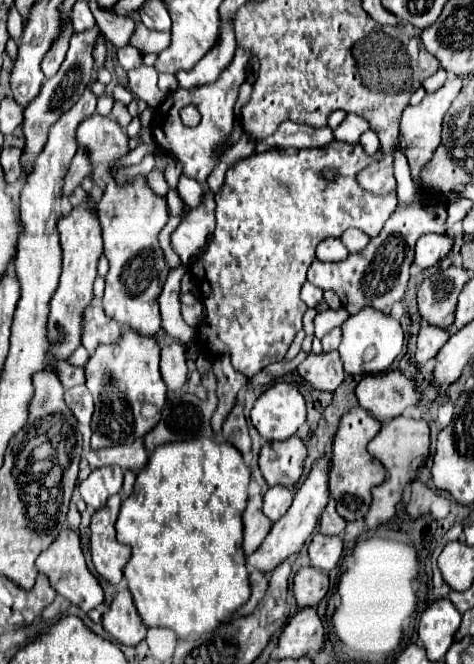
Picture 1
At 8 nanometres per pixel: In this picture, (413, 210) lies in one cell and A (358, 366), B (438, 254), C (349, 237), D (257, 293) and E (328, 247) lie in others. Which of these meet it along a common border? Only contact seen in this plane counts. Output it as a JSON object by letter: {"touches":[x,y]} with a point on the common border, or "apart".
{"A":{"touches":[372,307]},"B":{"touches":[415,245]},"C":{"touches":[361,250]},"D":{"touches":[384,222]},"E":{"touches":[331,261]}}

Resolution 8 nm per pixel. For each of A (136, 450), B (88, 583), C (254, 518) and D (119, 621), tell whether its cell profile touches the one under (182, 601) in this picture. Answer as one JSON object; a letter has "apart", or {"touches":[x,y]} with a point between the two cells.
{"A":{"touches":[146,464]},"B":"apart","C":{"touches":[242,528]},"D":{"touches":[135,608]}}

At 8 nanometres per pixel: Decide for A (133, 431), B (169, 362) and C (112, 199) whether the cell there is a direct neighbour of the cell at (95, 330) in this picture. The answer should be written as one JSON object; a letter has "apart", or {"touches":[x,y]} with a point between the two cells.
{"A":{"touches":[108,343]},"B":"apart","C":{"touches":[109,317]}}

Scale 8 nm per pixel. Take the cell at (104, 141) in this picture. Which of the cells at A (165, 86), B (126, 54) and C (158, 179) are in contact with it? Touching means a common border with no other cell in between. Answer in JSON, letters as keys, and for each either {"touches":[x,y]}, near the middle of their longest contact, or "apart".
{"A":"apart","B":"apart","C":"apart"}

